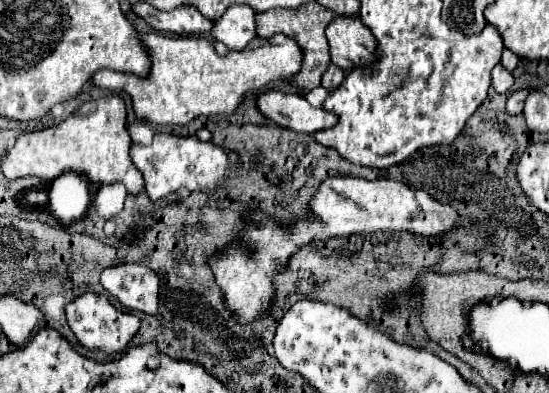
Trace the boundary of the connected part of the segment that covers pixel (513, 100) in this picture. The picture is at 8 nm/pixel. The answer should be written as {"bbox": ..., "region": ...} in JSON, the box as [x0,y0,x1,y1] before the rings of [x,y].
{"bbox":[506,87,530,115],"region":[[[526,87],[526,89],[518,89],[518,91],[514,91],[514,93],[508,97],[506,111],[508,111],[510,115],[522,115],[522,111],[524,111],[524,103],[526,103],[528,95],[530,95],[530,89],[528,89],[528,87]]]}

